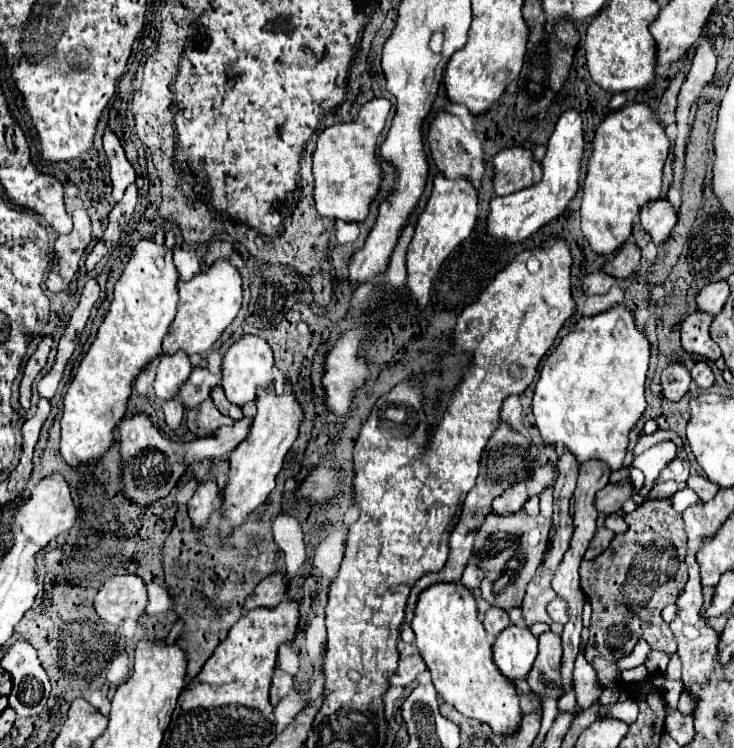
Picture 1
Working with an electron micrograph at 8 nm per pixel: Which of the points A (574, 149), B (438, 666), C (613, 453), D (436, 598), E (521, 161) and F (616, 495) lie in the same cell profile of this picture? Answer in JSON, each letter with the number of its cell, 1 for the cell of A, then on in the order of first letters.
{"A":1,"B":2,"C":3,"D":2,"E":4,"F":5}

